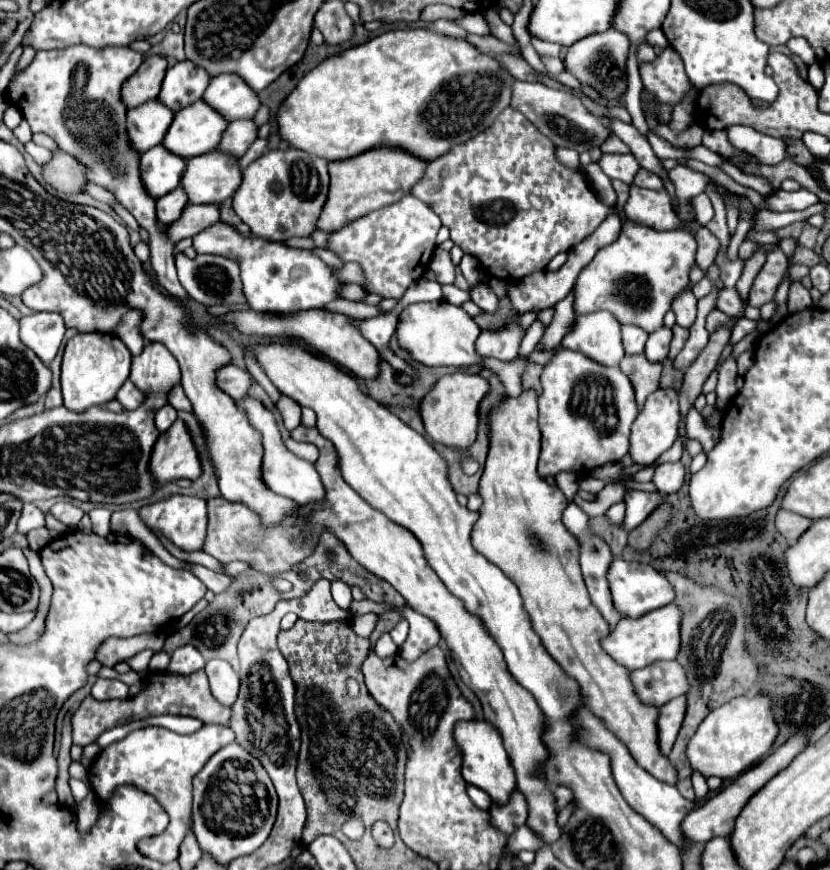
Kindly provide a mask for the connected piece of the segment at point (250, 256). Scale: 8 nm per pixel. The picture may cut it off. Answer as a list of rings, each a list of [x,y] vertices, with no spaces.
[[[218,222],[212,228],[206,228],[194,238],[194,250],[196,254],[222,254],[222,256],[232,256],[240,260],[240,274],[242,274],[242,288],[246,294],[246,300],[252,310],[258,312],[298,312],[298,310],[310,310],[310,308],[320,308],[328,304],[330,300],[338,298],[338,288],[340,282],[332,276],[330,268],[316,258],[308,250],[298,250],[298,248],[288,248],[280,242],[266,242],[264,238],[242,238],[230,224]]]

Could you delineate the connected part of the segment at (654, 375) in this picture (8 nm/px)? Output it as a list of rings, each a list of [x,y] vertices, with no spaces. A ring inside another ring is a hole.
[[[642,352],[642,354],[624,354],[624,358],[620,362],[620,368],[630,376],[630,380],[634,384],[634,390],[636,390],[638,406],[642,408],[646,396],[660,388],[658,380],[660,380],[662,364],[660,362],[650,362]]]

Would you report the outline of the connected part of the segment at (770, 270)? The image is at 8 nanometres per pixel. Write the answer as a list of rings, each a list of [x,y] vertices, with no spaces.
[[[776,248],[776,252],[768,254],[766,264],[758,272],[758,276],[753,282],[752,290],[750,290],[750,298],[748,298],[750,306],[760,308],[762,304],[774,300],[776,288],[782,282],[782,276],[786,272],[786,264],[788,264],[786,256],[784,256],[784,252],[780,248]]]

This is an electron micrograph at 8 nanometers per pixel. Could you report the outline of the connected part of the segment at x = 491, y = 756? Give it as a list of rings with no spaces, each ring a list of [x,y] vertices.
[[[486,720],[458,722],[454,730],[454,738],[464,752],[464,764],[462,764],[464,780],[484,790],[494,804],[506,804],[510,800],[510,794],[516,790],[516,774],[506,754],[506,748],[502,744],[500,732],[496,732],[496,728],[492,728],[492,724]]]

